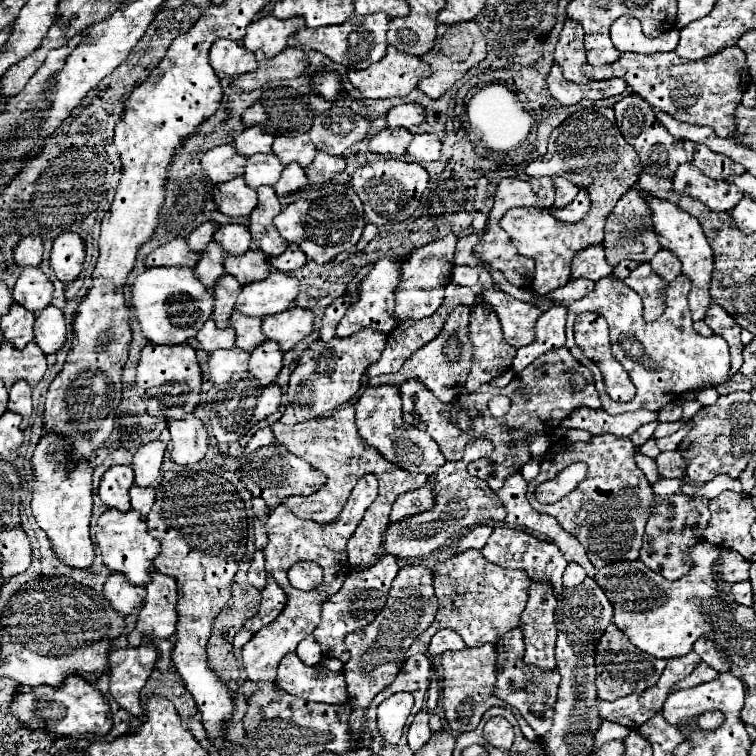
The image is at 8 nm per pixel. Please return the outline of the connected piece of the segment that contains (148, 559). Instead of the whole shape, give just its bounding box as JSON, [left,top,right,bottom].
[94,508,160,586]

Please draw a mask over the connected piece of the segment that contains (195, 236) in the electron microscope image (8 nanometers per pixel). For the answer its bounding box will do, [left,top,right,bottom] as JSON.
[186,222,218,252]

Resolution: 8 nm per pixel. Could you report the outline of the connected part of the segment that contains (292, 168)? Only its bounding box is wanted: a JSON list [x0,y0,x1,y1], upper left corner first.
[274,164,308,196]

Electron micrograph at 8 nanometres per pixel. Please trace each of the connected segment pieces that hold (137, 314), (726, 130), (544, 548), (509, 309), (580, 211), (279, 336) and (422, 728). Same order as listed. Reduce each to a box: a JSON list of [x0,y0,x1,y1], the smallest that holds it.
[[130,268,212,344],[582,46,752,138],[482,526,566,594],[478,288,542,348],[550,188,590,222],[262,308,312,350],[408,710,430,752]]

